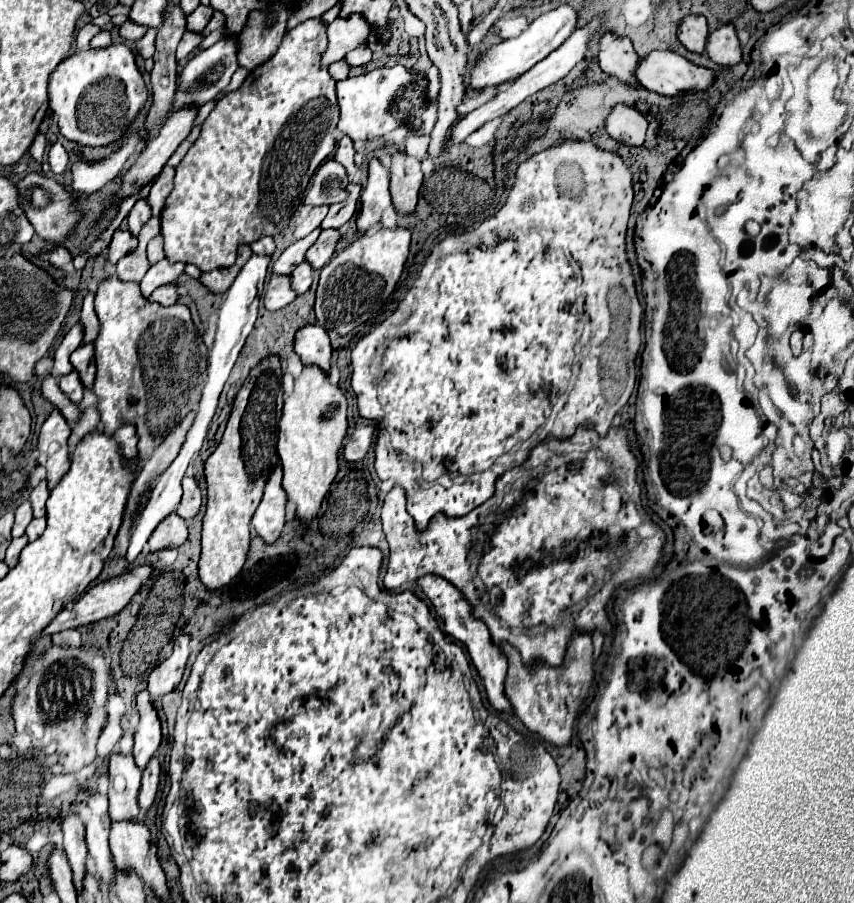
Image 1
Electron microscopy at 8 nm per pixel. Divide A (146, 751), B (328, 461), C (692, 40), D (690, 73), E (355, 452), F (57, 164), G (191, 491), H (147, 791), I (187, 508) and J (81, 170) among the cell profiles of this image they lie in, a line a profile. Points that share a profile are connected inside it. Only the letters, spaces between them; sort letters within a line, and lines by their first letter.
A
B
C
D
E
F
G I
H
J

